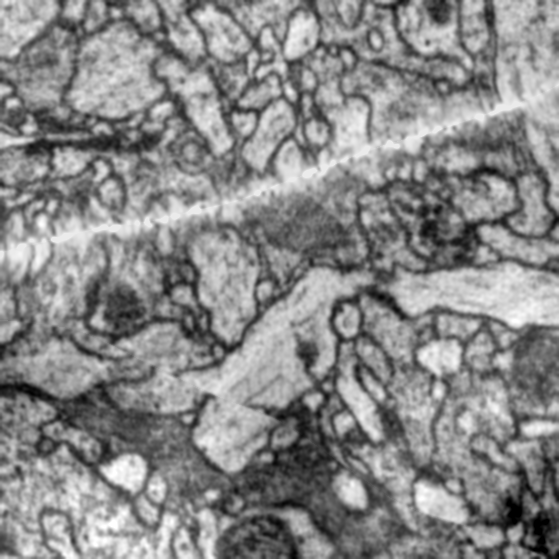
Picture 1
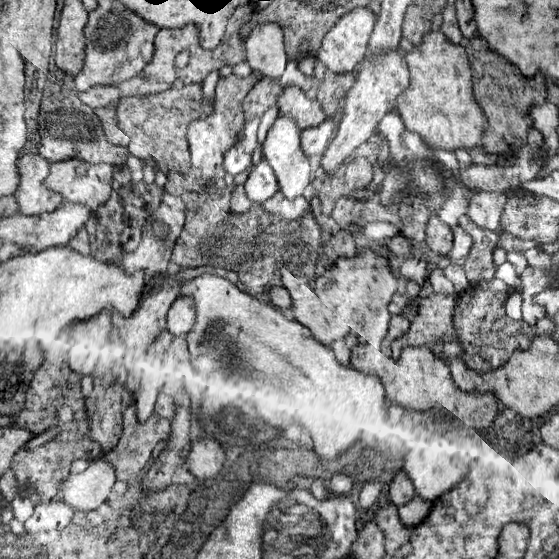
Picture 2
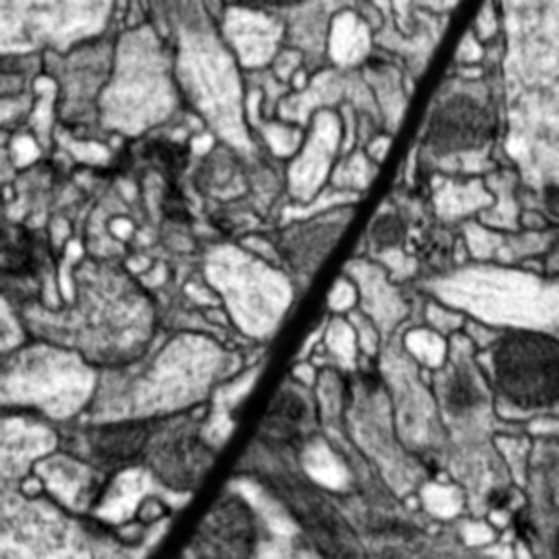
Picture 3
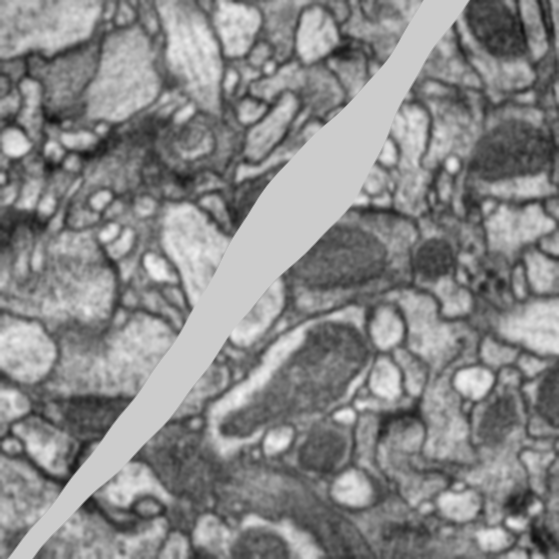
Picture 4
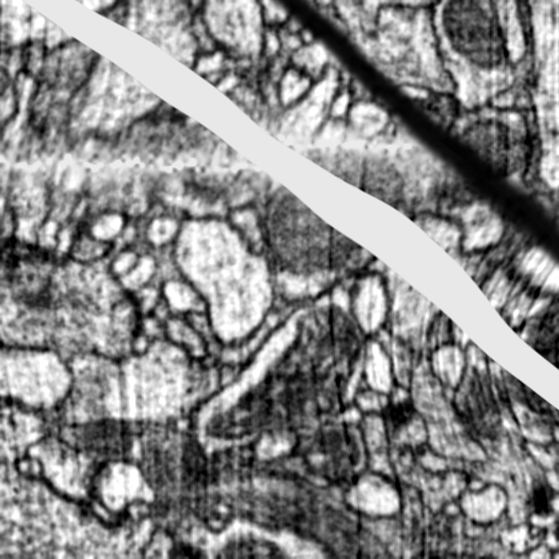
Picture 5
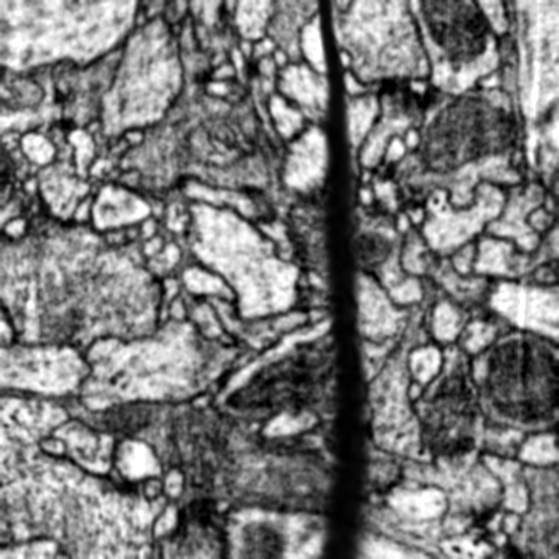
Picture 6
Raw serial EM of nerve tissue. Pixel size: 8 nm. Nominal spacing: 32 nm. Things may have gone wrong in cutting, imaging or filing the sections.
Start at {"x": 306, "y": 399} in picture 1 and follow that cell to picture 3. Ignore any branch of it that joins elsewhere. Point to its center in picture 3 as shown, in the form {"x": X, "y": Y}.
{"x": 306, "y": 373}

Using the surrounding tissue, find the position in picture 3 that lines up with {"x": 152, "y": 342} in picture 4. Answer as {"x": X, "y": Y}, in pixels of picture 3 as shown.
{"x": 193, "y": 356}

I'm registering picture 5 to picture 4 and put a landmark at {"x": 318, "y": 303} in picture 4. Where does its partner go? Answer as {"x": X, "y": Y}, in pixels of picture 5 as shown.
{"x": 305, "y": 288}

